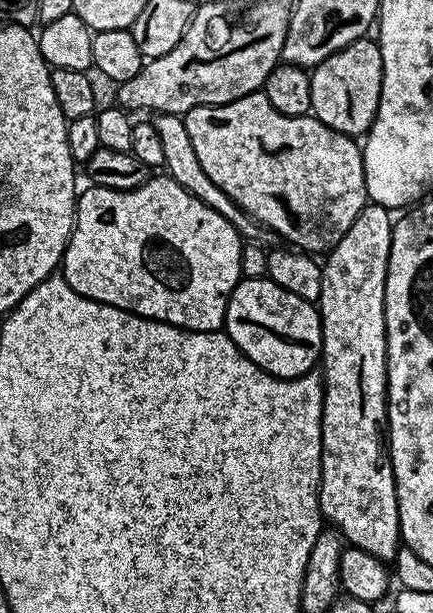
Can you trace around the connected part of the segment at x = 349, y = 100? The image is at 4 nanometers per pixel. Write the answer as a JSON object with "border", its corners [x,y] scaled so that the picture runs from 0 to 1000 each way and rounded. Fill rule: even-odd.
{"border":[[[855,60],[827,62],[815,72],[788,78],[788,85],[769,85],[769,91],[739,108],[725,109],[716,124],[723,191],[790,219],[845,220],[880,163],[885,100],[873,67]]]}

